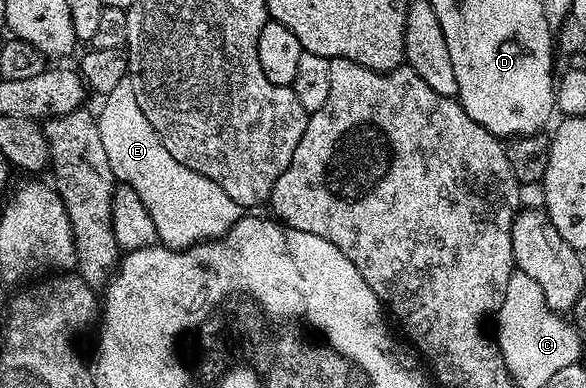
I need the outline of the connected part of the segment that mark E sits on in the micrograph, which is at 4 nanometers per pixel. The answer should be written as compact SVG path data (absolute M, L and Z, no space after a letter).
M125 77L114 86L114 90L105 95L105 100L100 112L97 113L97 124L102 137L102 146L105 147L107 161L110 162L111 172L119 183L129 184L139 193L141 202L147 208L155 224L159 241L169 248L188 248L202 241L214 240L224 236L240 220L244 210L240 204L234 202L222 186L218 186L205 175L190 170L182 165L167 150L161 141L161 136L154 130L149 118L138 106L138 98L135 97L133 82Z

